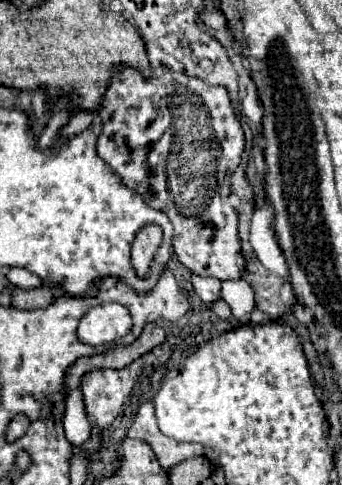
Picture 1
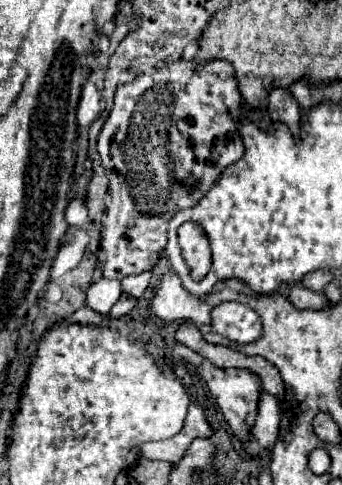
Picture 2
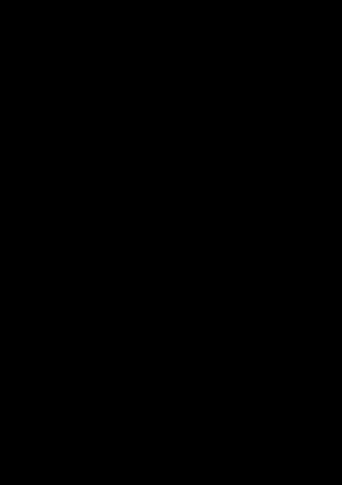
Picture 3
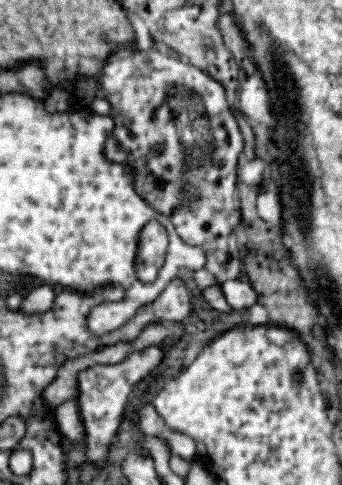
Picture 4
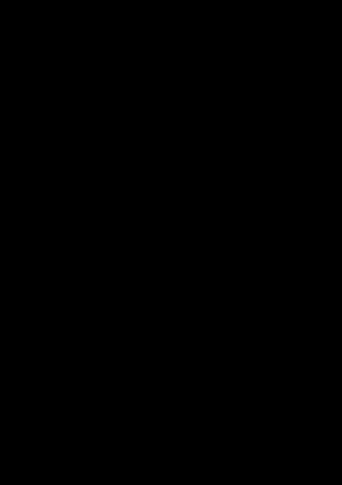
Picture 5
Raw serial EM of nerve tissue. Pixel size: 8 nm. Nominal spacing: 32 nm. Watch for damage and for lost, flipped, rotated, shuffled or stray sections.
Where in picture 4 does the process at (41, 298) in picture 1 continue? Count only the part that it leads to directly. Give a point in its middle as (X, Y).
(41, 300)

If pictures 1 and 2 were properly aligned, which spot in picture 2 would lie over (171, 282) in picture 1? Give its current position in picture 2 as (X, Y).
(170, 282)

